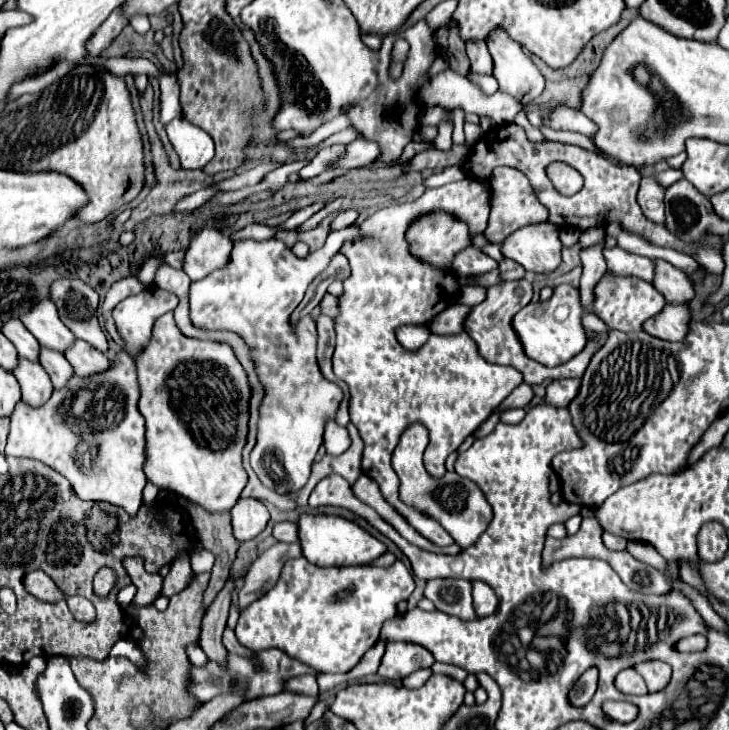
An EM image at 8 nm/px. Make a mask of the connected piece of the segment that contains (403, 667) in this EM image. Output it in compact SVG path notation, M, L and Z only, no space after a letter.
M405 641L387 643L385 655L381 659L379 675L387 681L401 681L417 669L431 667L435 663L431 651L423 649L421 645L411 645Z

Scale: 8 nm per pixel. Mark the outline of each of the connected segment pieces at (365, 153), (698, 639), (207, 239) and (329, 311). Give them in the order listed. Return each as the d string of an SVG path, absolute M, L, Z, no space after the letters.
M355 139L347 145L347 155L335 163L335 169L355 169L371 165L379 159L379 145L367 139Z
M691 635L691 637L685 637L677 643L677 649L679 651L685 651L685 653L695 653L695 651L703 651L707 649L707 639L703 635Z
M201 227L191 237L183 271L189 275L191 281L203 279L229 261L231 249L231 241L221 231L213 227Z
M326 293L319 304L322 314L330 316L331 318L337 317L338 310L338 300L330 293Z

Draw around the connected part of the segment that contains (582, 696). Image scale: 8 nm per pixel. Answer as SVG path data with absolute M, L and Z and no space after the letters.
M591 667L591 669L587 669L575 681L575 685L571 687L571 691L569 691L567 697L569 697L569 701L571 701L573 707L583 707L583 705L587 705L591 701L591 697L593 697L595 691L597 691L597 669Z

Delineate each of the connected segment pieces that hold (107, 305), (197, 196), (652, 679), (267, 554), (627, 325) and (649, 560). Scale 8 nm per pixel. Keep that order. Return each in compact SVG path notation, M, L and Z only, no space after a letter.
M127 277L127 279L121 279L121 281L113 283L111 289L109 289L107 295L105 295L103 313L109 313L119 301L123 301L125 297L129 297L129 295L133 295L133 293L139 293L139 289L143 291L143 285L139 283L137 277Z
M205 187L195 193L184 197L175 205L173 208L173 213L180 213L185 211L192 211L201 205L205 204L208 200L210 200L216 193L217 189L212 187Z
M651 661L651 663L635 665L635 669L643 675L647 687L649 687L649 693L663 691L669 685L669 681L671 681L671 667L667 663Z
M275 543L267 551L263 551L249 567L245 575L245 583L239 589L239 609L245 609L263 593L267 593L279 579L281 567L287 559L299 557L299 545L295 543Z
M605 277L595 287L595 311L609 325L609 329L617 331L641 331L643 323L651 317L657 317L665 309L665 297L651 285L637 277Z
M629 541L627 543L627 551L629 553L633 553L639 561L643 561L643 563L647 563L647 565L653 565L653 567L657 567L657 569L665 569L665 559L651 547L651 545L647 545L647 543L635 543L635 541Z

